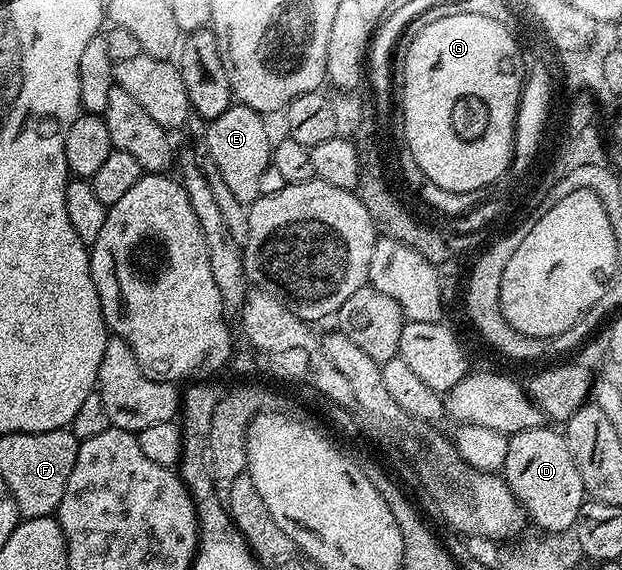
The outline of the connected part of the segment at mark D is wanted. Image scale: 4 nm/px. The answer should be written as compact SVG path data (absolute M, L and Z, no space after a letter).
M543 424L536 428L528 428L524 432L516 432L508 437L508 460L504 460L501 473L506 479L508 488L522 503L527 519L534 522L542 530L550 534L562 534L573 527L576 516L588 495L584 488L584 480L580 480L580 468L576 468L576 460L568 448L565 437L558 434L549 425Z

